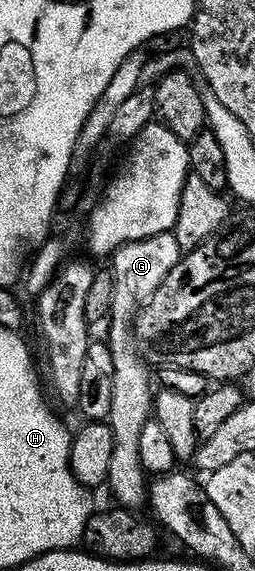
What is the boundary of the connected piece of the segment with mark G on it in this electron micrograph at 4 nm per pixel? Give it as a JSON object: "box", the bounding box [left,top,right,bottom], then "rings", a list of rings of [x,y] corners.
{"box":[106,232,182,512],"rings":[[[170,232],[166,234],[155,234],[154,236],[143,238],[137,242],[127,242],[125,246],[120,246],[110,255],[110,269],[113,280],[113,300],[110,313],[110,321],[112,320],[112,323],[108,326],[106,341],[109,348],[112,349],[112,355],[114,356],[114,388],[112,389],[112,399],[110,399],[110,412],[106,419],[110,432],[112,433],[112,447],[110,448],[108,481],[106,486],[107,489],[112,489],[114,497],[119,498],[119,505],[121,507],[133,512],[139,511],[141,509],[139,506],[142,504],[144,506],[145,503],[148,502],[150,482],[146,477],[146,471],[138,456],[138,443],[142,428],[146,428],[146,424],[153,417],[154,395],[154,387],[152,388],[152,382],[148,379],[148,370],[144,367],[143,360],[140,359],[141,351],[134,341],[133,322],[136,315],[140,313],[144,303],[147,302],[153,292],[160,287],[162,280],[166,280],[170,268],[174,268],[174,264],[178,264],[181,257],[182,251],[178,240]]]}

